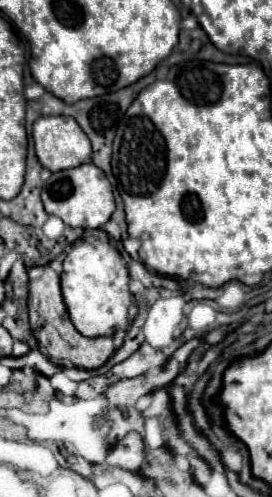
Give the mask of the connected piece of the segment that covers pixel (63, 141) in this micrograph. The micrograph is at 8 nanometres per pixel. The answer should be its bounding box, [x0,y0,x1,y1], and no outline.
[33,117,91,171]

